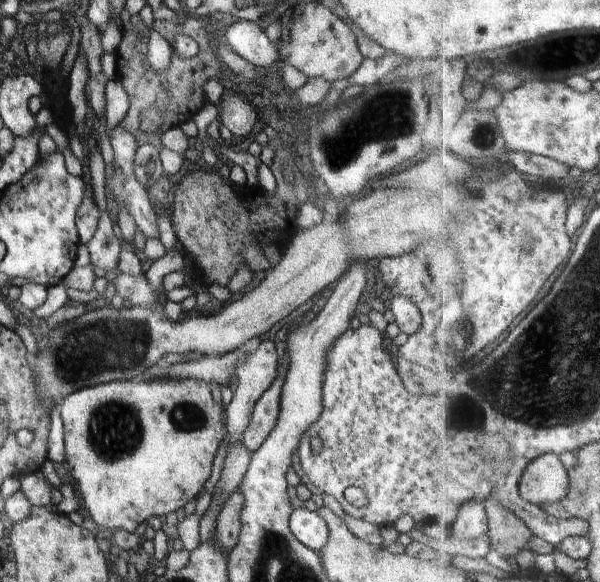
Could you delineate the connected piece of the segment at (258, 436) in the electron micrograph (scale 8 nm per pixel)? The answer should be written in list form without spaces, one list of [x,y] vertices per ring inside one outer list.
[[[286,349],[284,356],[283,369],[277,372],[276,380],[272,382],[272,386],[262,394],[260,400],[256,401],[256,406],[252,410],[250,424],[244,430],[244,434],[242,434],[242,440],[244,440],[242,445],[250,450],[251,453],[258,450],[266,442],[266,439],[270,436],[272,429],[277,423],[281,390],[290,360]]]

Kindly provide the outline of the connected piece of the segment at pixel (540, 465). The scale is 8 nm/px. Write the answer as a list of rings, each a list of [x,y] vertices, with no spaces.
[[[543,454],[525,470],[519,482],[521,496],[542,508],[566,500],[571,476],[558,454]]]

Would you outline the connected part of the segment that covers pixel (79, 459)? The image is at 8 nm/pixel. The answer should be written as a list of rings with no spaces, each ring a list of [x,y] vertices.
[[[138,378],[137,380],[94,385],[66,395],[58,404],[58,408],[64,427],[66,474],[74,480],[73,485],[80,502],[84,504],[84,508],[88,510],[92,520],[104,528],[110,528],[110,530],[123,528],[132,531],[152,516],[165,517],[168,512],[174,512],[182,506],[184,507],[190,500],[197,499],[200,492],[203,491],[204,484],[210,478],[213,460],[226,433],[226,426],[222,420],[226,407],[222,403],[214,401],[209,384],[190,380],[190,378],[186,378],[186,380],[170,380],[170,378],[144,380]]]

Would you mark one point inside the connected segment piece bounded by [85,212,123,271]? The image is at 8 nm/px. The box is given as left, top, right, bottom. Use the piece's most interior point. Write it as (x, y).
(104, 248)

